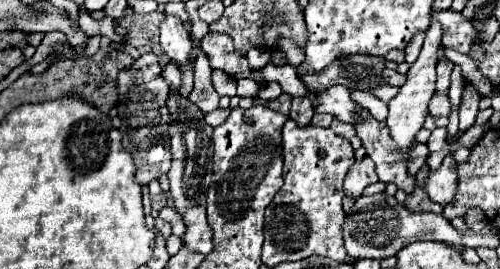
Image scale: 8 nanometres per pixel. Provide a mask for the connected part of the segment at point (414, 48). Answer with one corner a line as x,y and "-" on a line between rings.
419,33
417,37
415,37
415,41
405,49
405,53
407,53
407,57
405,57
405,61
409,63
409,65
413,65
415,63
415,59
419,57
419,51
421,51
421,45
423,45
423,33

